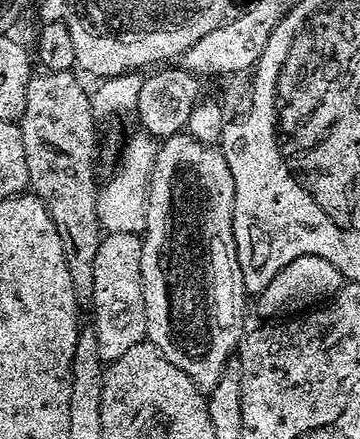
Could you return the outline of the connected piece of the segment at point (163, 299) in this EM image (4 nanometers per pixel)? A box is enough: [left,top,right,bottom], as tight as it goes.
[140,131,248,390]

